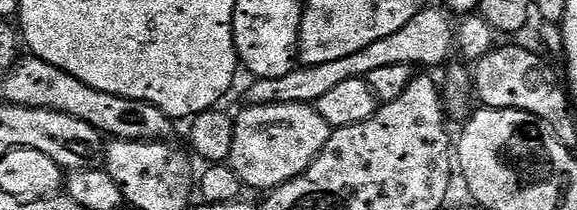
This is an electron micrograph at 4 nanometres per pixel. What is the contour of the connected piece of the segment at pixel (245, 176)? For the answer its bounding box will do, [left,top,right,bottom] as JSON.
[228,103,333,191]

